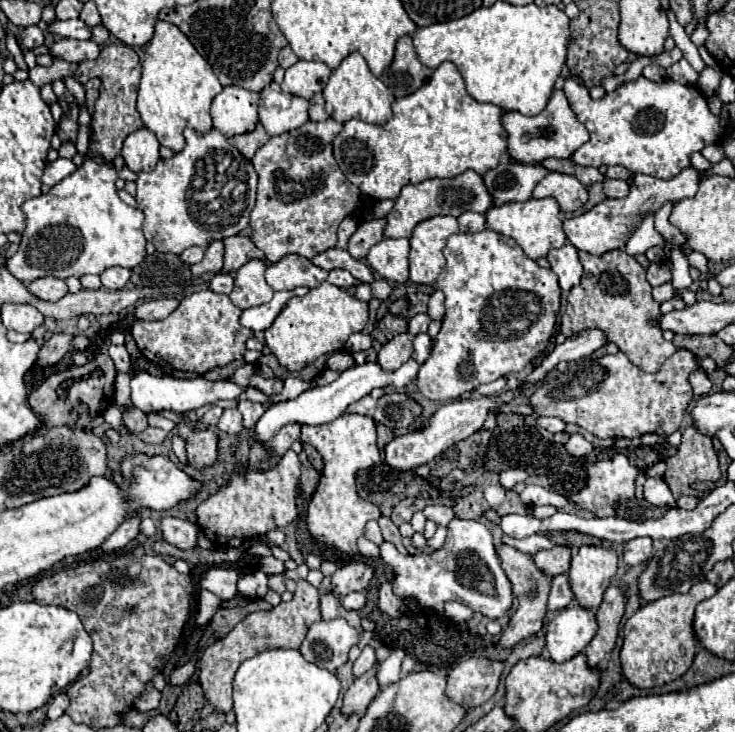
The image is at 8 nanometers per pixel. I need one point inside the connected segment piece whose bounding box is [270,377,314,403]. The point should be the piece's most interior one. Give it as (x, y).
(293, 387)

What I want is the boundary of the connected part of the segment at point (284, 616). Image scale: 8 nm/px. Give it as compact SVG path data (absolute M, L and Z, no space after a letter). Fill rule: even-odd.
M298 581L298 589L288 603L280 603L272 607L270 611L256 611L244 617L226 637L214 641L210 647L206 647L204 655L198 661L200 669L200 685L204 689L206 705L214 707L216 713L228 715L232 711L232 681L234 673L240 667L242 661L254 657L256 653L268 651L268 649L298 649L302 645L302 639L306 637L306 631L312 623L320 621L320 595L316 587L312 587L308 581Z

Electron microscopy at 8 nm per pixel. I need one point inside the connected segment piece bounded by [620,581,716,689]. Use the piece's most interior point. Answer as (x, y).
(659, 645)

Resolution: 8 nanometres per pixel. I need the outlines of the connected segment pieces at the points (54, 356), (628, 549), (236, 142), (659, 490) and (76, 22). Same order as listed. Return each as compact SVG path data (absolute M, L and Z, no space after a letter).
M58 333L58 335L52 335L50 341L46 341L36 357L36 365L40 367L48 367L48 365L54 365L58 363L70 349L70 341L75 335L68 333Z
M636 537L624 545L622 561L628 567L632 567L632 565L640 565L640 563L648 561L650 555L652 555L652 539L650 537Z
M258 123L254 131L250 133L244 133L244 135L236 135L230 139L230 143L246 157L246 159L252 159L252 155L256 153L258 147L262 147L266 141L270 139L270 135L264 131L264 127Z
M648 477L644 483L644 499L660 509L674 509L676 499L672 495L672 491L668 489L668 485L664 483L664 479L652 479Z
M68 19L68 21L54 21L52 25L46 25L44 21L38 23L38 27L48 29L50 33L58 37L72 37L72 39L90 39L92 37L92 27L86 25L82 19Z

